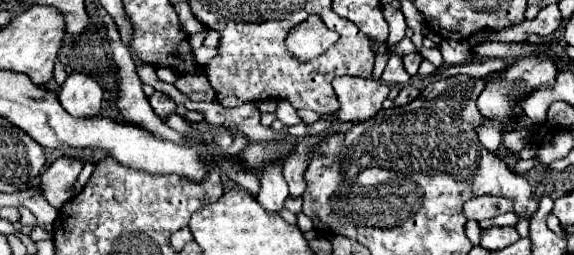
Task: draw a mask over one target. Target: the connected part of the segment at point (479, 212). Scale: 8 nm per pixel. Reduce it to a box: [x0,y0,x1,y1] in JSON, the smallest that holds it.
[465,196,511,220]

